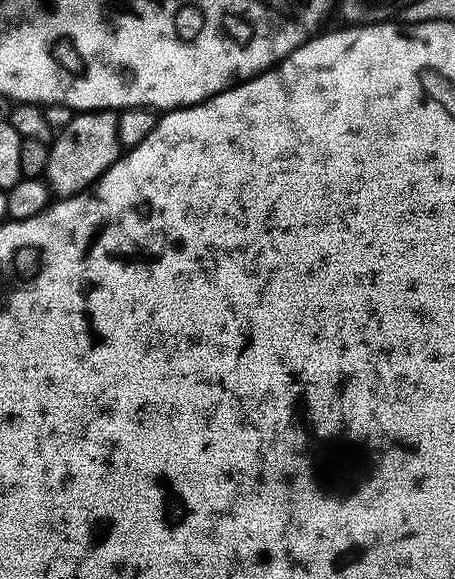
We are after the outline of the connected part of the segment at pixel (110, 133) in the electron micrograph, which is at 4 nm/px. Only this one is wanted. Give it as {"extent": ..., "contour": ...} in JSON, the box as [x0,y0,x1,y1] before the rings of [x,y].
{"extent":[43,111,121,197],"contour":[[[84,111],[72,114],[69,125],[58,128],[49,144],[49,165],[43,179],[55,197],[82,195],[118,161],[121,148],[117,137],[118,114],[110,111]]]}

